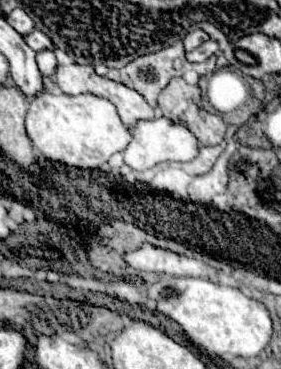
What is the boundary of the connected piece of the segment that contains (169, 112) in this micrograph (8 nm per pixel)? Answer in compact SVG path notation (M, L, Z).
M181 77L171 79L159 95L159 109L173 123L185 123L201 145L219 145L223 141L227 125L219 115L201 109L201 91L197 85L185 83Z

